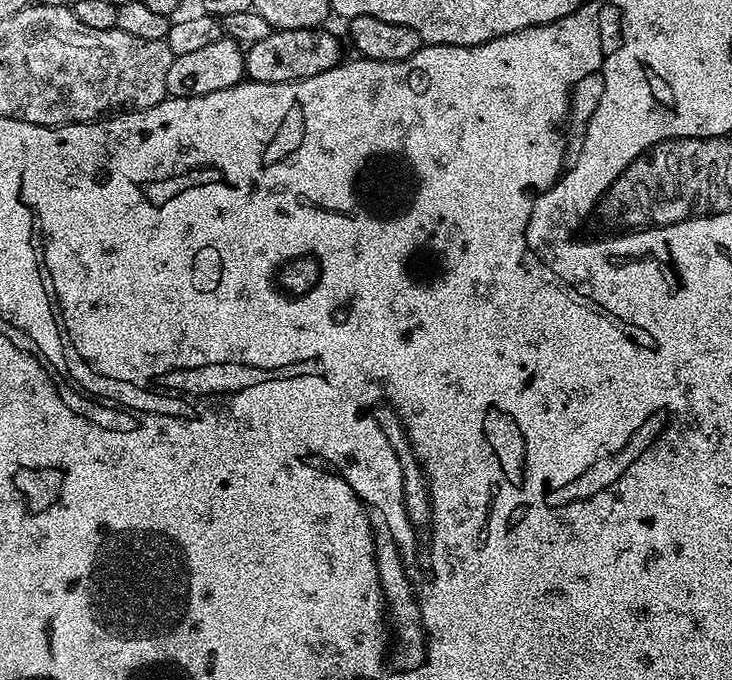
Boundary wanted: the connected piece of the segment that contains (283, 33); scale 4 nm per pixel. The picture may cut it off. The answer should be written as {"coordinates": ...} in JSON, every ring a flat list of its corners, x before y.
{"coordinates":[[327,27,303,28,302,30,286,30,278,28,272,31,262,42,247,45,244,53,244,70,247,79,253,84,281,84,287,80,305,80,314,78,326,70,335,68,341,63,340,40,332,32,327,32]]}

